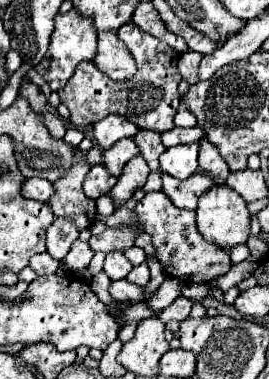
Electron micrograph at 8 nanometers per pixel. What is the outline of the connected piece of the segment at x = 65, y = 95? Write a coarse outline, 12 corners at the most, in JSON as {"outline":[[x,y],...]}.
{"outline":[[126,23],[130,81],[82,61],[58,91],[70,123],[118,113],[168,131],[180,105],[178,53]]}

